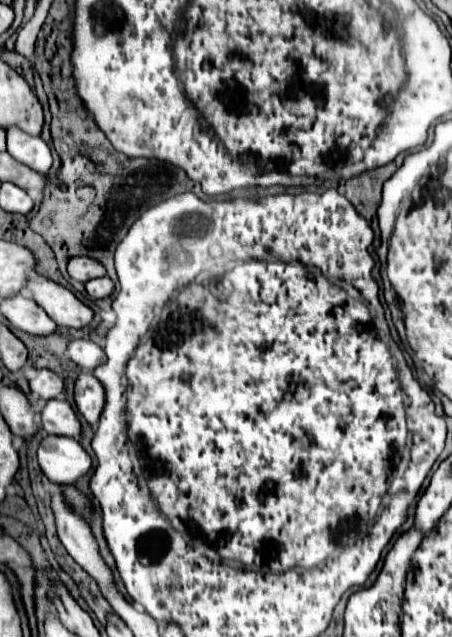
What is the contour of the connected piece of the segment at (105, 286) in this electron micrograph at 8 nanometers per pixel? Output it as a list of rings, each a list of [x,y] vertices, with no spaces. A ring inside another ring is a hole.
[[[100,277],[100,279],[90,279],[86,283],[86,291],[92,299],[104,299],[112,293],[114,289],[114,283],[108,279],[108,277]]]

